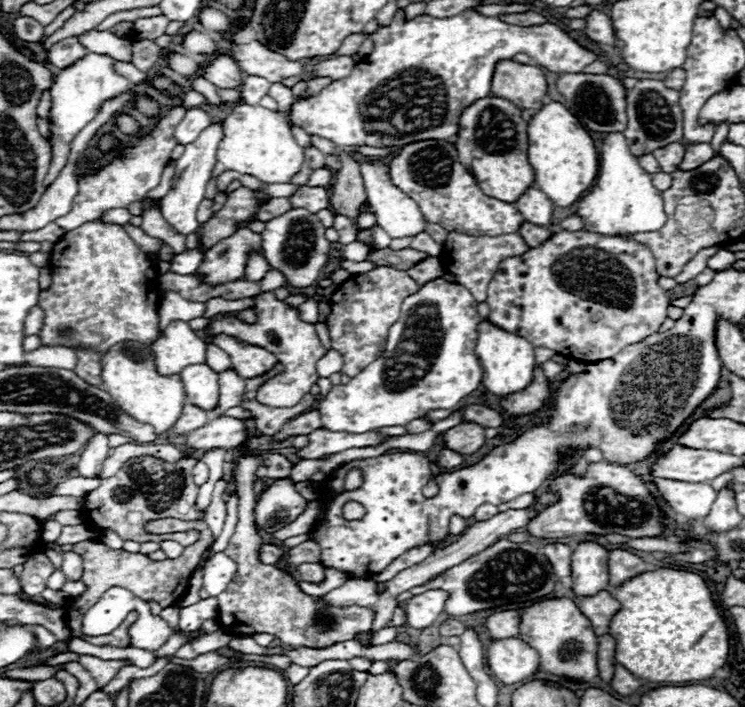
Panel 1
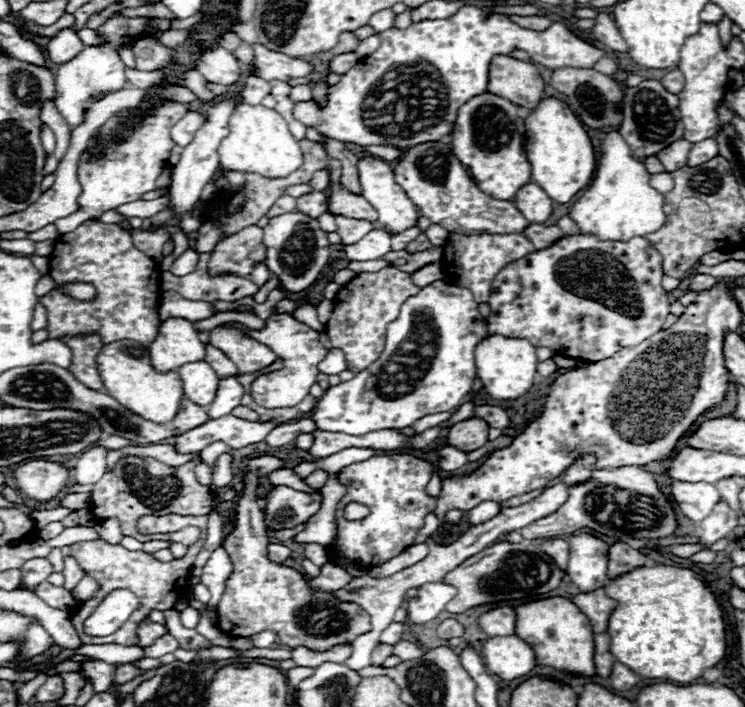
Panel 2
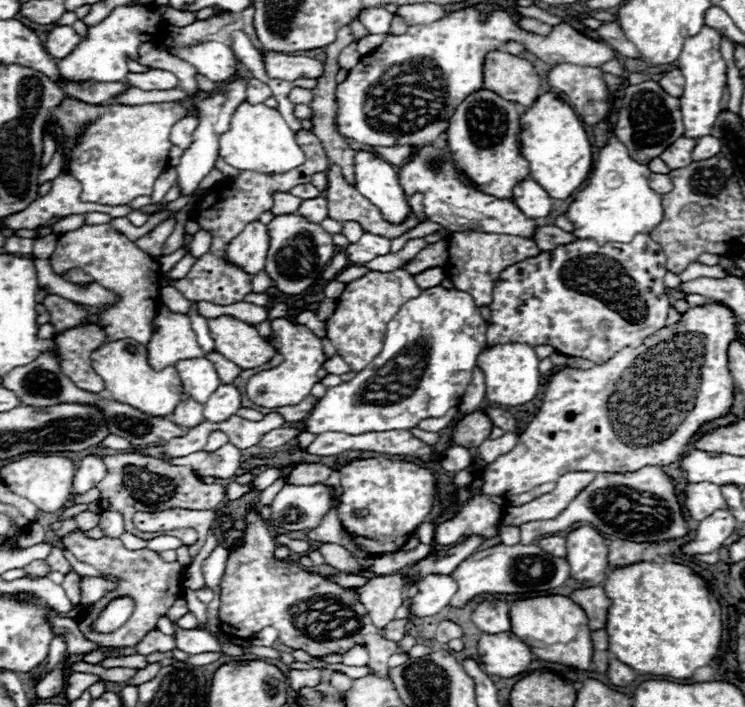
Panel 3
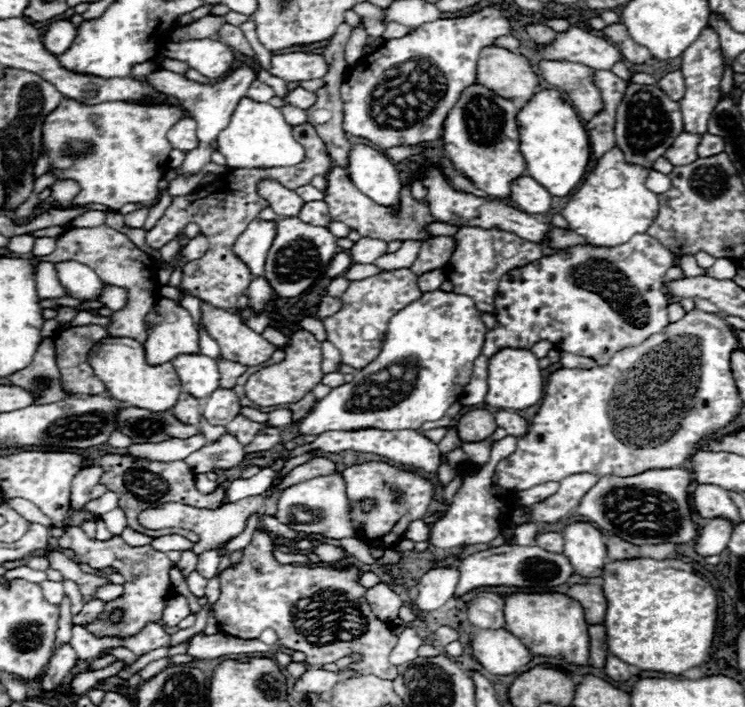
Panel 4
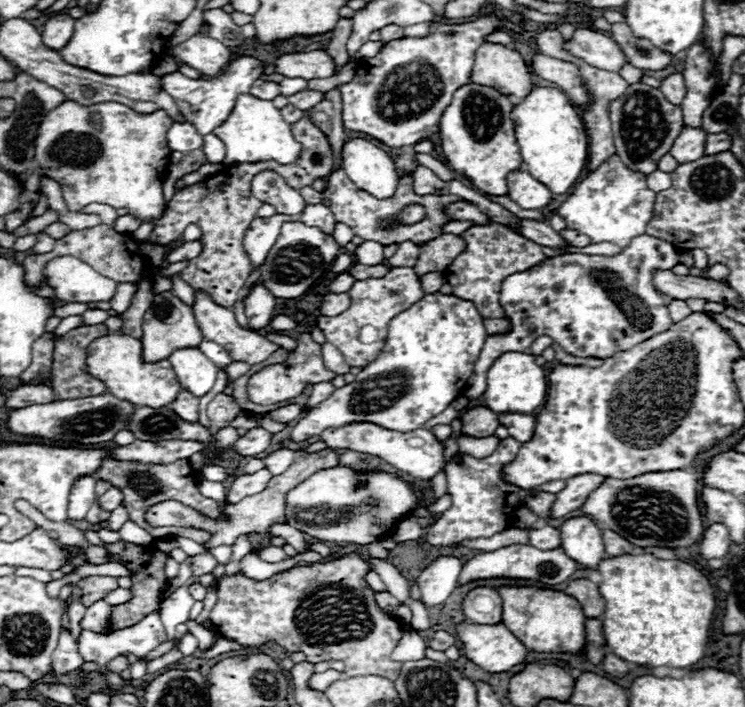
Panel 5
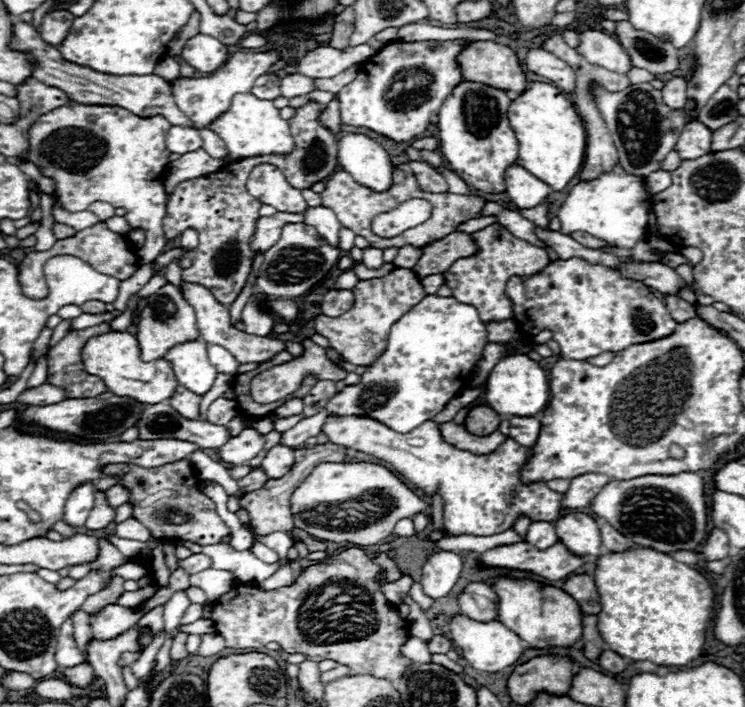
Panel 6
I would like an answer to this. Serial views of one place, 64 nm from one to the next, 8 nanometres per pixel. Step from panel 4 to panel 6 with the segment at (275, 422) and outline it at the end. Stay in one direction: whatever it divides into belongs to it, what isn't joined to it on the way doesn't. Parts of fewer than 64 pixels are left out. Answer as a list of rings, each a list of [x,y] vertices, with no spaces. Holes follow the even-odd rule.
[[[292,398],[292,400],[284,402],[284,404],[274,412],[274,420],[286,418],[286,416],[294,416],[294,414],[302,414],[302,398]]]

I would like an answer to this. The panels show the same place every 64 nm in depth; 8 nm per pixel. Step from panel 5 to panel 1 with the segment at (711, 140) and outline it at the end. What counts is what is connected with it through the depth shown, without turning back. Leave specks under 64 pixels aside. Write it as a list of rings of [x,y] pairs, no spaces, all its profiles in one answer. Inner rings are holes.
[[[704,142],[704,144],[692,144],[688,146],[688,152],[680,164],[680,170],[692,170],[704,162],[708,162],[710,158],[714,158],[714,148],[710,142]]]

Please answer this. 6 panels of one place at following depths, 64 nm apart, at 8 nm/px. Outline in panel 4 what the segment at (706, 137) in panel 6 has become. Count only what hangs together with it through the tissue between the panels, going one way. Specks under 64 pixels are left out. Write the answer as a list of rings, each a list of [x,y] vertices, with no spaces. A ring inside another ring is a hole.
[[[682,132],[676,138],[676,144],[672,144],[672,148],[668,148],[668,152],[664,154],[668,160],[672,160],[672,164],[676,166],[684,166],[690,164],[698,158],[698,146],[700,146],[702,134],[690,134],[690,132]]]

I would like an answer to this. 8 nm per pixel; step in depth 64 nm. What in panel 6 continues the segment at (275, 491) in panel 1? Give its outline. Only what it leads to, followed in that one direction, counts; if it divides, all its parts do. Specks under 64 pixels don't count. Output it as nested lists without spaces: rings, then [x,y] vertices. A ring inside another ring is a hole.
[[[370,462],[318,464],[292,494],[292,514],[298,528],[318,540],[352,542],[356,546],[382,544],[394,532],[398,520],[412,518],[428,508],[388,468]]]

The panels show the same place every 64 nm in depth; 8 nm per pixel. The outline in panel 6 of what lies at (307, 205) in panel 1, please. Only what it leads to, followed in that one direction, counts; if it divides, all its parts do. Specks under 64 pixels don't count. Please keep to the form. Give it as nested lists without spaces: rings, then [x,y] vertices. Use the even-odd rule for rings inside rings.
[[[314,206],[314,208],[308,208],[304,210],[304,222],[308,226],[314,226],[316,232],[330,244],[330,246],[336,246],[338,248],[338,234],[340,234],[340,228],[342,224],[338,222],[336,214],[330,210],[330,208],[324,208],[324,206]]]

